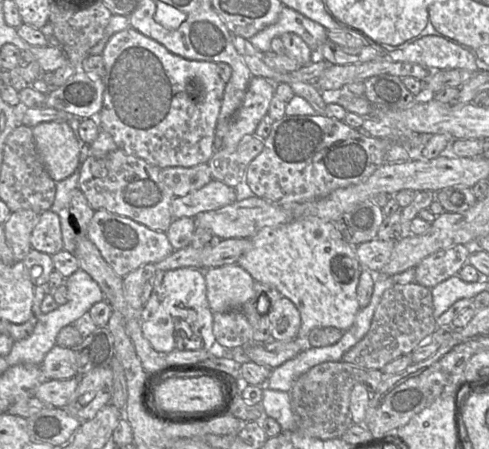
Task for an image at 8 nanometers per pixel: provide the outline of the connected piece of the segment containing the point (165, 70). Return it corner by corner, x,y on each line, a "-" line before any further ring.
132,27
115,33
108,40
101,56
104,64
104,75
101,78
103,83
103,102
101,110
95,118
99,123
100,129
108,132
113,137
118,149
122,149
129,155
143,159
160,169
168,167
193,167
209,161
214,153
215,129
226,85
218,73
217,63
189,60
173,54
159,42
141,34

